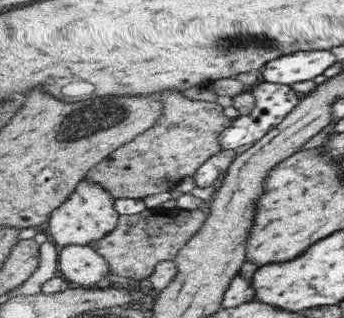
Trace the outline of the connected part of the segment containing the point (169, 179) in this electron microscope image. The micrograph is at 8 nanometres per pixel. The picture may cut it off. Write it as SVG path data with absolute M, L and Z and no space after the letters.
M172 89L165 90L159 96L164 103L162 118L146 133L107 156L86 176L86 182L100 183L115 199L140 200L170 192L186 176L194 178L212 156L223 151L221 136L234 122L224 114L220 104L216 101L193 101L181 91Z

